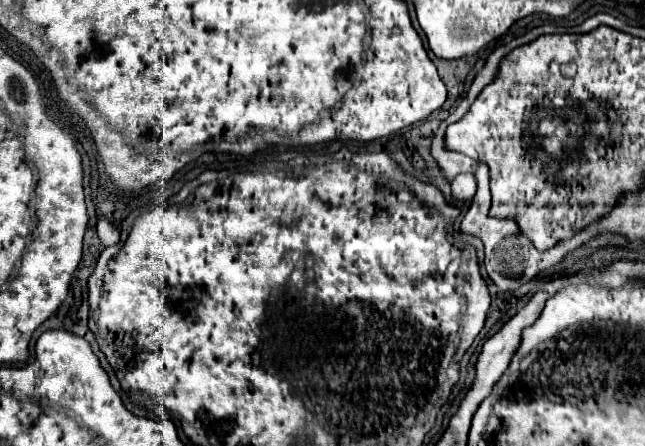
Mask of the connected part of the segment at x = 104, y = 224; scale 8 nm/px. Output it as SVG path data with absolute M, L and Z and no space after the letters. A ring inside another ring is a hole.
M104 217L98 221L96 231L98 231L98 237L100 237L100 241L102 241L104 247L116 245L116 241L120 241L120 231L118 231L118 227L116 227L114 223L110 223L108 219L104 219Z

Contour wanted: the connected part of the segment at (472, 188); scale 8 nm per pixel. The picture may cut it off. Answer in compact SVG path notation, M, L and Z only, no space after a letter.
M462 173L452 181L452 195L456 199L472 199L476 193L476 177L472 173Z

